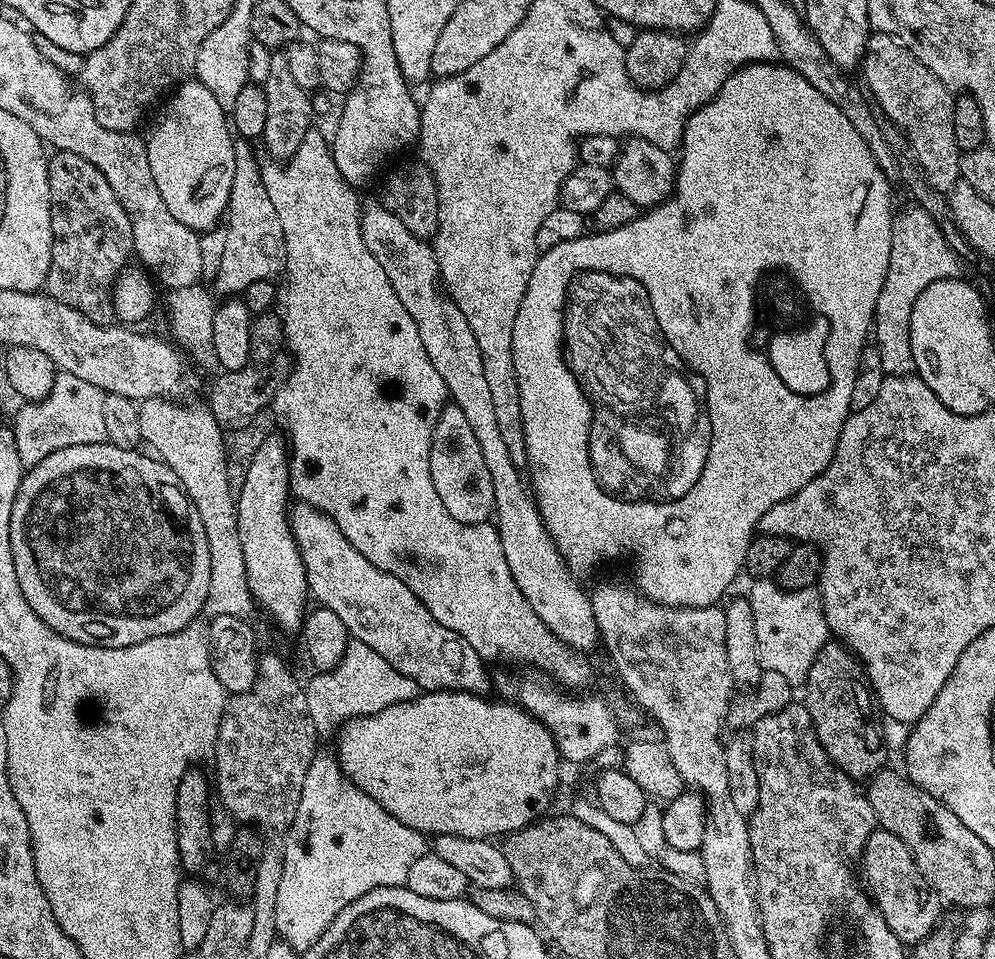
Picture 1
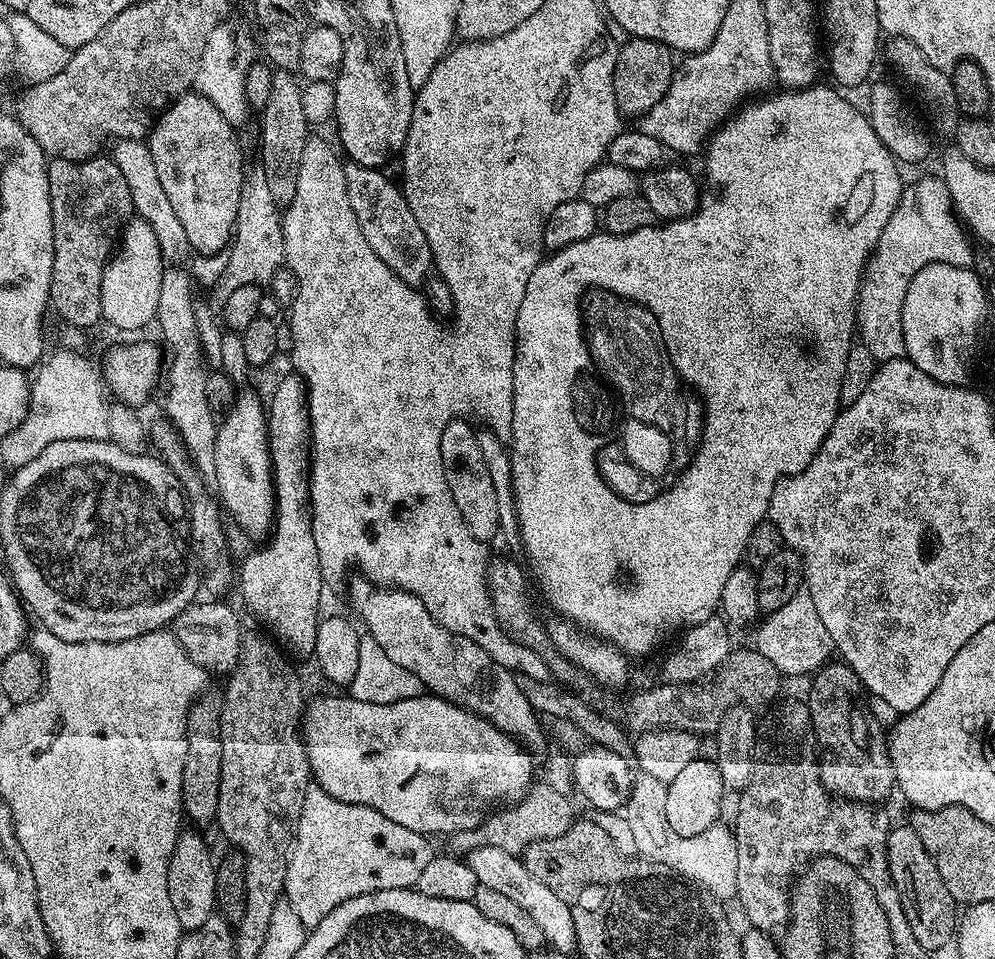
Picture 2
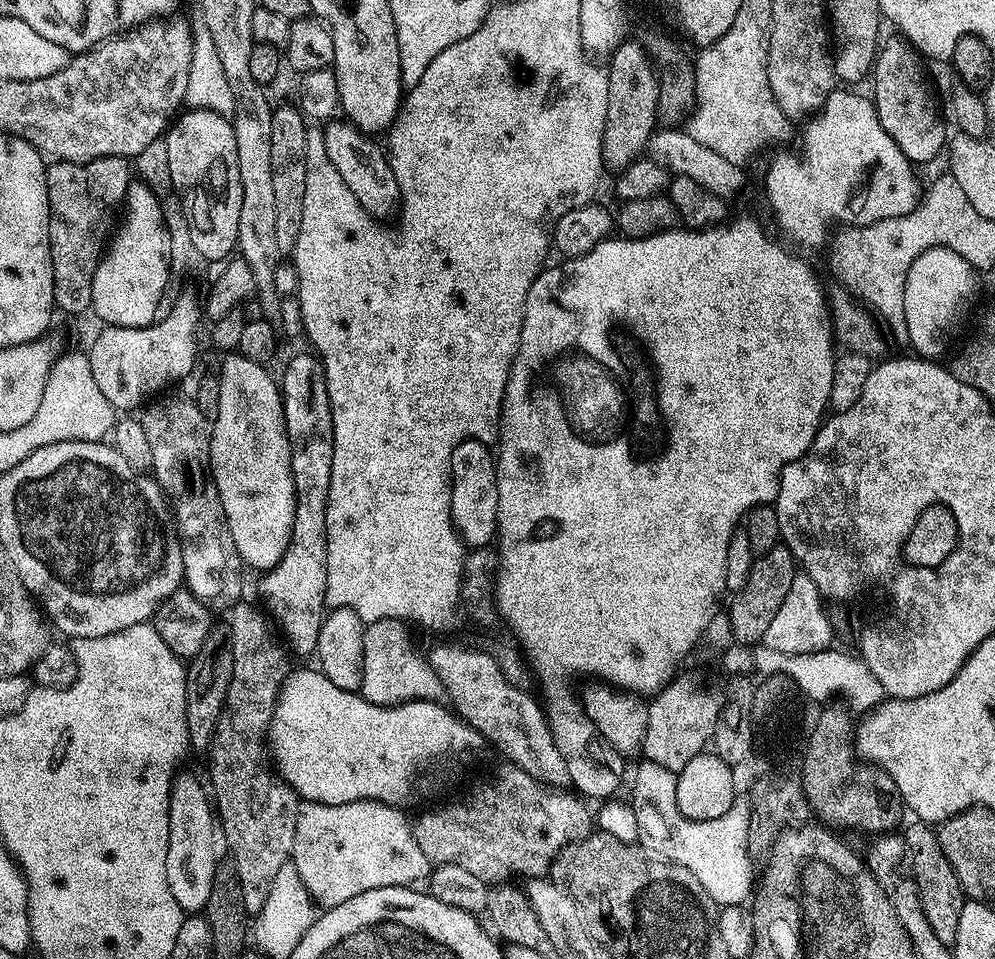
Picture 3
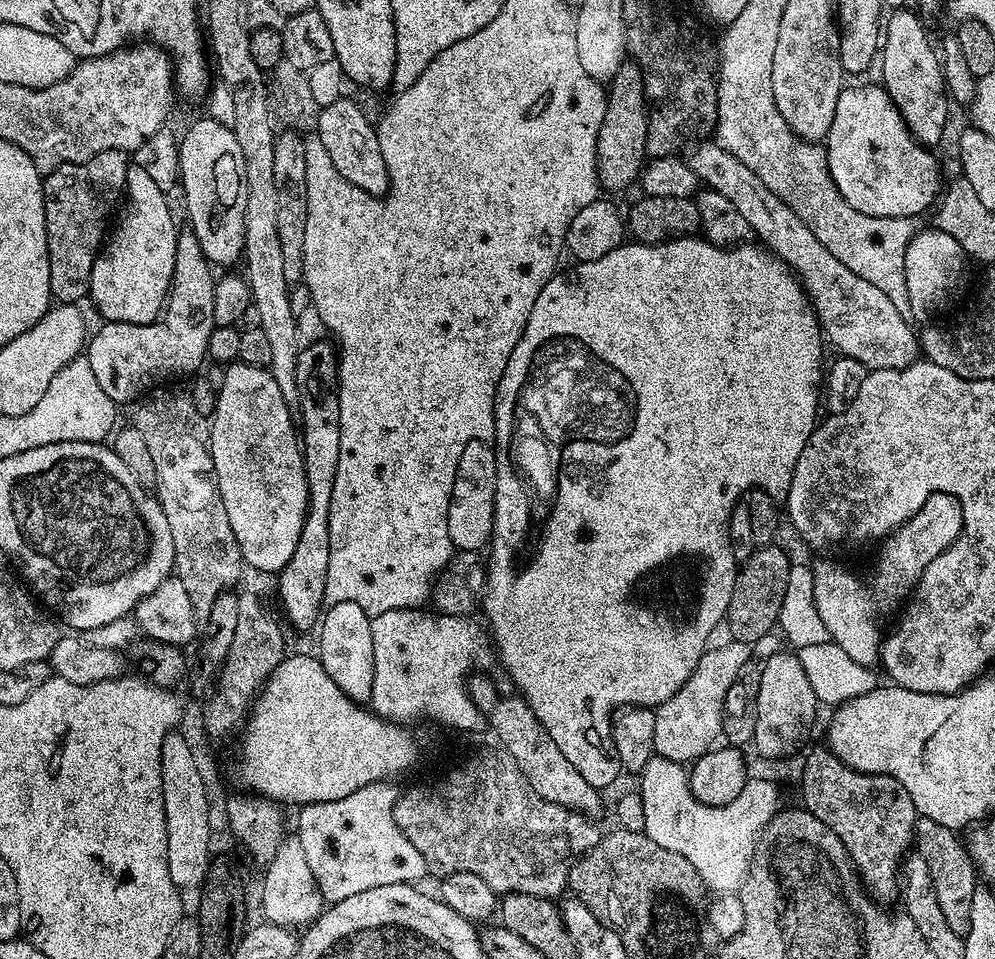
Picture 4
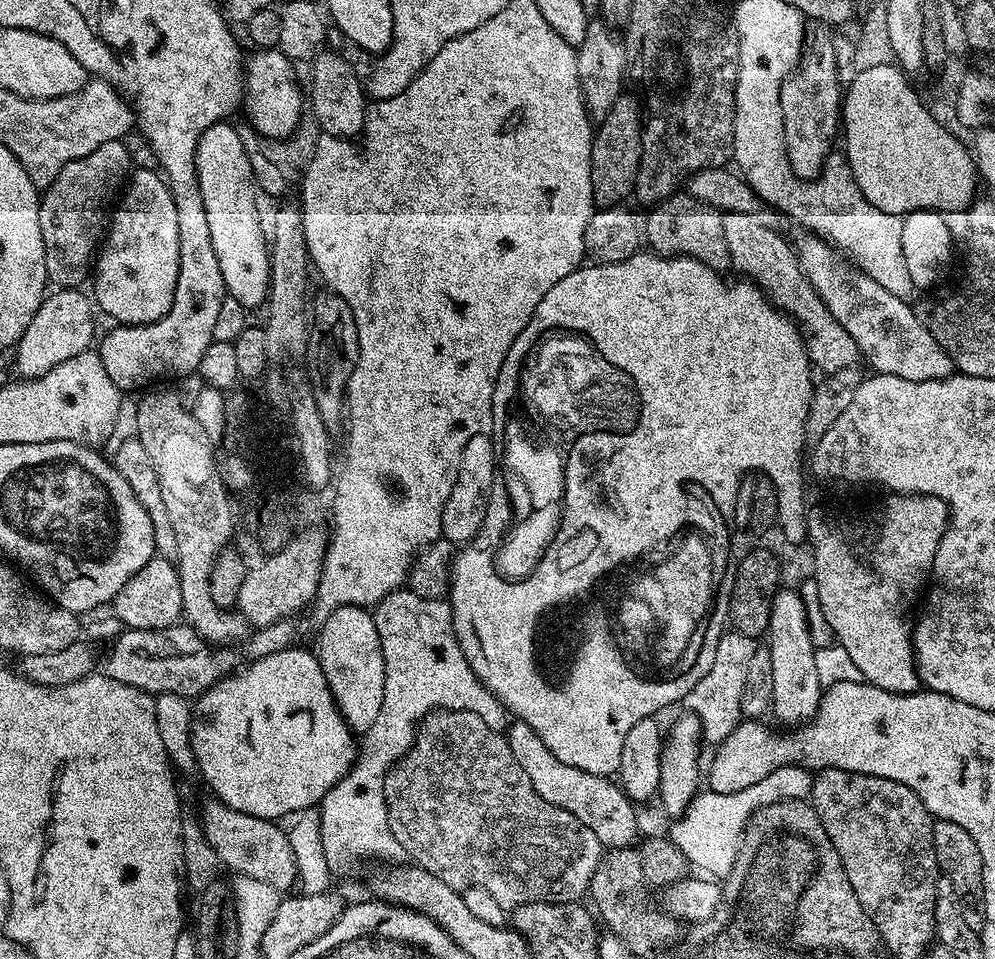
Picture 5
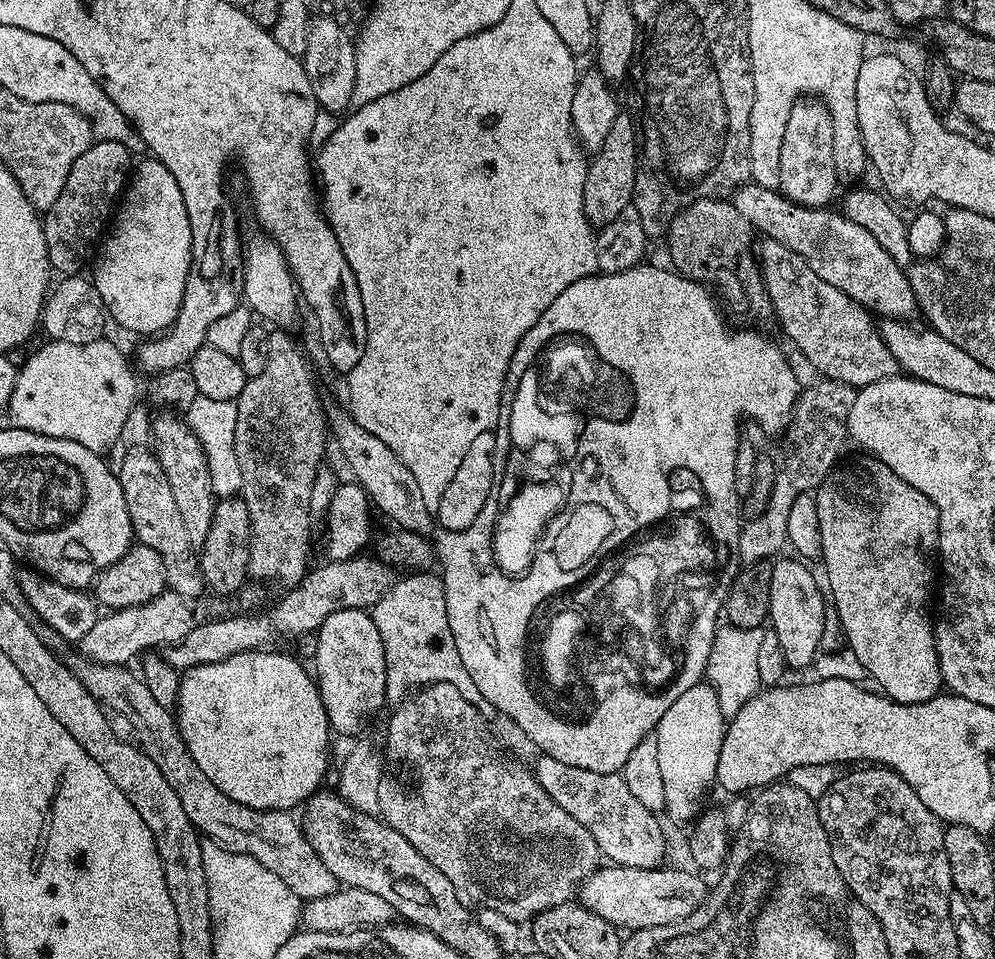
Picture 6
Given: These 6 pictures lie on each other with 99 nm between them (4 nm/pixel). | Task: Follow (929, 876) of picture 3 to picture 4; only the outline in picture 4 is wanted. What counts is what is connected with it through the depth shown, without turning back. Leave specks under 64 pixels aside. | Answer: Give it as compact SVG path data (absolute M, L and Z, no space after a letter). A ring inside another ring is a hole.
M920 816L916 821L914 852L922 859L922 867L930 874L934 894L950 930L964 934L970 926L970 902L978 887L978 870L969 856L967 847L953 829L942 826L930 818Z

